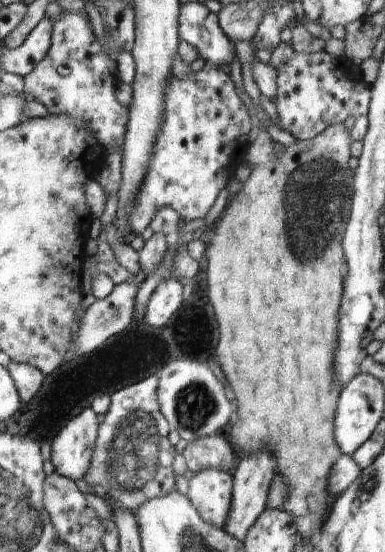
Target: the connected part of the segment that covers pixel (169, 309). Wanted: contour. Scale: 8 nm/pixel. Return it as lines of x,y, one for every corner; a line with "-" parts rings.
175,278
162,281
162,285
158,285
154,289
154,293
146,305
144,322
153,328
167,325
184,303
183,288

